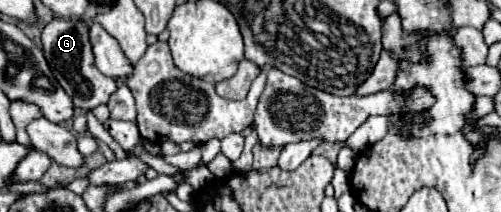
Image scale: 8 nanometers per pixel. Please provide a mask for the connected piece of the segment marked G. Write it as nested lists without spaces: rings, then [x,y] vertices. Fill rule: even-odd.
[[[54,19],[42,31],[42,45],[44,57],[62,85],[62,89],[74,99],[78,109],[94,109],[102,103],[108,103],[110,95],[118,89],[118,83],[106,75],[102,75],[94,65],[92,43],[88,33],[88,23],[84,19]]]

